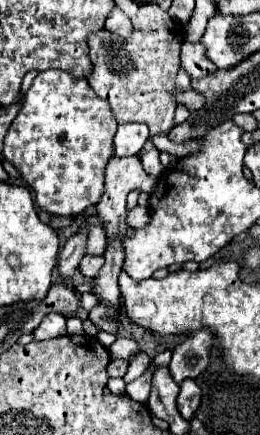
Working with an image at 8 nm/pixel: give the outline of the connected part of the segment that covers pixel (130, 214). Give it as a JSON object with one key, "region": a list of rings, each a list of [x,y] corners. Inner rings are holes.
{"region":[[[137,205],[127,212],[127,225],[133,228],[142,228],[149,222],[149,210],[147,207]]]}

